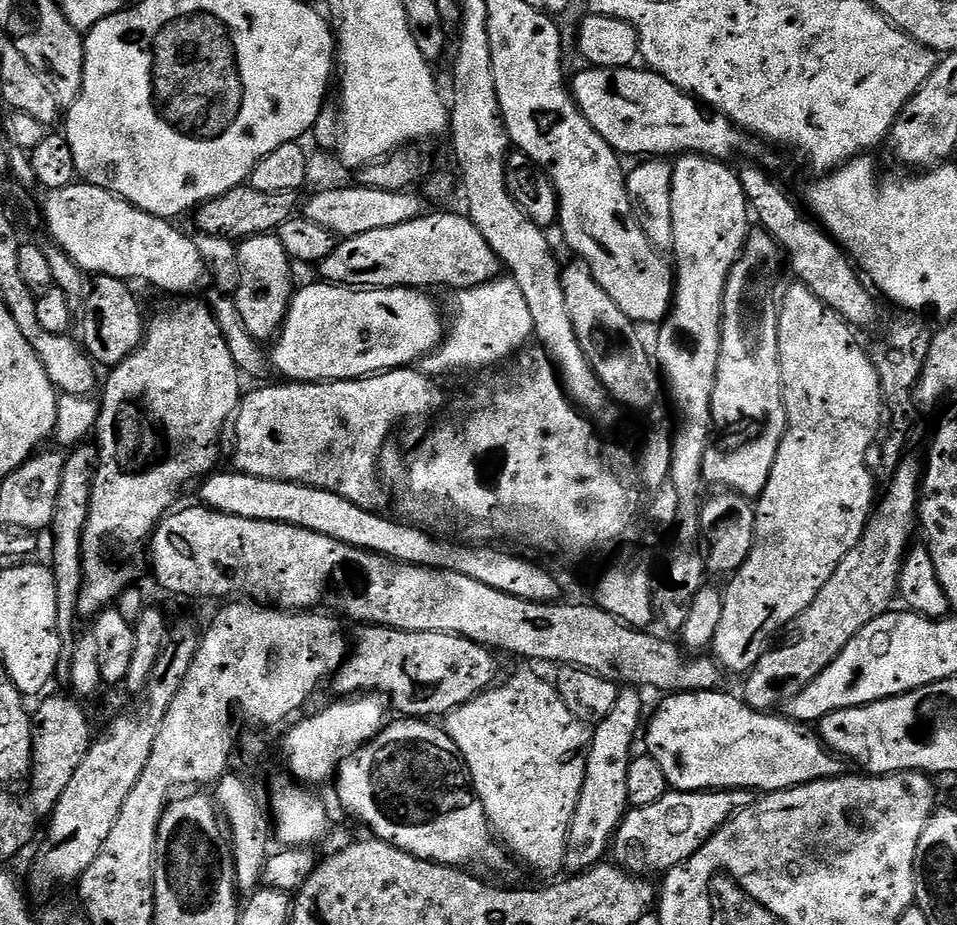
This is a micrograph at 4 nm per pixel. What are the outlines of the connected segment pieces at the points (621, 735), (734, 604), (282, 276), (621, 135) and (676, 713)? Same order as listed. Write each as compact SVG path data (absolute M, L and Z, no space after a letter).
M621 687L618 702L614 702L614 710L610 710L610 714L606 714L606 718L602 718L602 722L591 729L588 760L584 762L582 794L574 810L568 831L568 852L564 856L564 863L569 869L587 870L601 863L609 855L612 839L624 815L628 813L630 805L626 794L626 774L634 755L632 747L638 744L642 721L645 719L644 700L639 694L635 687Z
M792 282L792 285L785 292L782 292L778 303L780 305L778 354L780 355L780 377L784 387L784 409L788 419L788 428L784 432L780 449L774 458L774 466L770 470L770 478L754 504L756 509L756 529L754 530L754 542L752 543L750 554L739 570L732 573L727 581L727 584L729 583L728 588L725 587L723 589L722 619L718 621L718 630L712 639L710 652L725 673L741 672L741 674L747 674L751 672L752 667L764 655L766 645L769 643L767 640L775 632L776 635L783 633L784 629L788 627L788 623L794 618L798 618L798 614L802 614L802 610L806 610L806 606L810 606L810 602L814 602L814 598L818 598L818 590L822 590L822 586L826 586L826 582L830 582L830 574L834 574L834 570L838 570L838 562L842 562L842 558L846 558L846 554L850 554L850 550L854 550L854 546L858 546L858 542L868 525L868 517L874 511L874 501L878 496L878 488L876 492L876 484L872 481L872 472L868 469L868 451L871 450L872 443L874 443L874 448L878 437L881 435L880 419L886 416L886 405L884 403L884 391L878 378L878 370L874 366L869 349L867 347L863 348L856 341L857 333L852 325L847 324L830 306L823 304L806 285Z
M279 235L252 236L239 241L236 249L238 260L238 286L235 295L238 313L242 314L245 328L257 342L271 341L284 327L288 308L292 304L292 268L294 261L286 254Z
M640 66L630 68L593 68L583 69L576 77L571 77L570 91L572 99L580 112L602 134L605 142L621 157L636 158L676 158L681 154L711 156L714 160L727 161L735 152L744 152L748 148L749 133L745 132L730 118L709 110L695 96L684 92L678 86L666 82L658 73L645 70Z
M724 691L665 695L652 721L651 716L647 721L642 744L648 747L645 748L647 755L652 756L662 770L666 770L669 789L677 792L731 792L733 788L746 788L771 794L845 775L845 761L835 752L829 752L809 725L790 720L784 714L754 710L739 695L731 696Z

